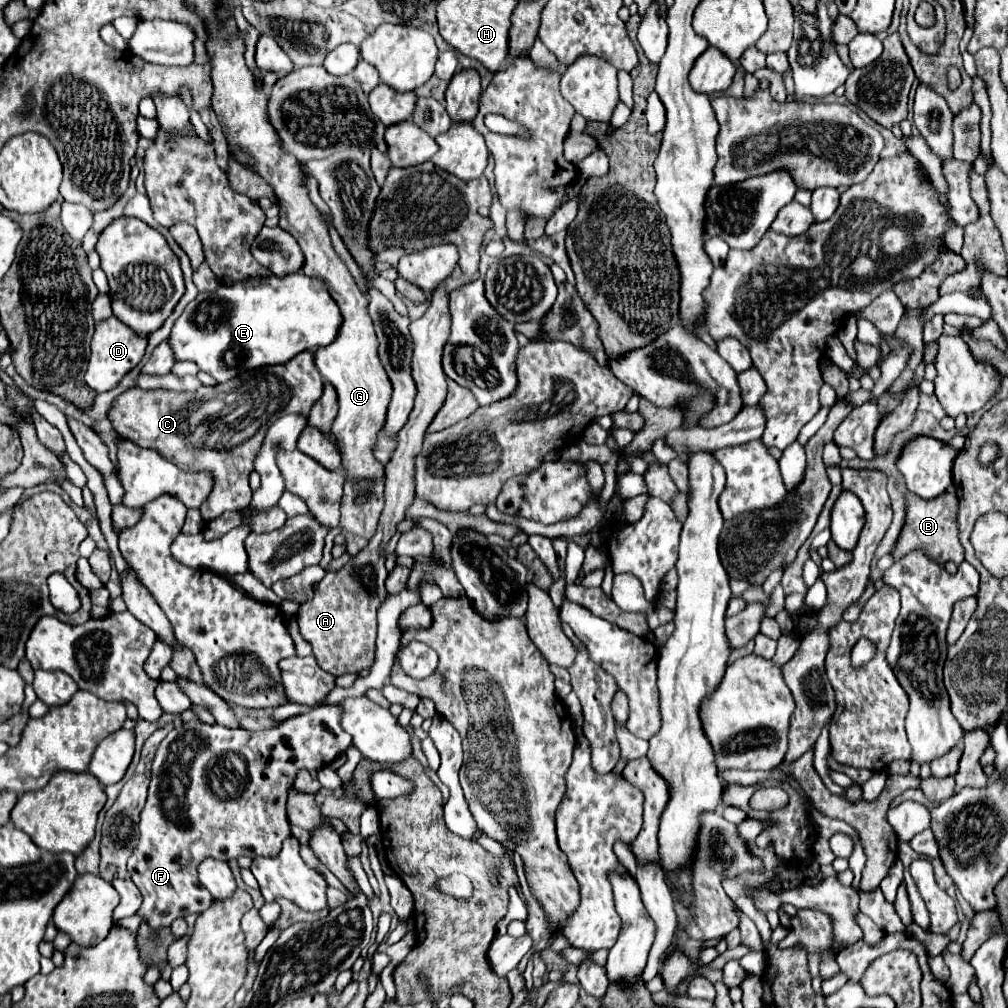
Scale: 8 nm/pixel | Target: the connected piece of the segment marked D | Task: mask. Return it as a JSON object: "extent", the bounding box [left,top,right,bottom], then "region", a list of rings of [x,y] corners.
{"extent":[85,315,147,393],"region":[[[111,315],[105,321],[95,323],[95,333],[93,333],[93,341],[91,341],[91,357],[89,357],[89,367],[85,373],[85,381],[91,389],[95,389],[97,393],[109,391],[113,389],[123,375],[127,375],[143,357],[147,347],[147,339],[137,335],[135,331],[131,331],[131,327],[127,327],[123,321],[119,321],[115,315]]]}

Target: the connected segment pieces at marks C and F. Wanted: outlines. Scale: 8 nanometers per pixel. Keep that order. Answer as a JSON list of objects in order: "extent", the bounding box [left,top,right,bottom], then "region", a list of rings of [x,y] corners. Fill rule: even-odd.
[{"extent":[107,351,323,521],"region":[[[303,351],[291,363],[245,371],[227,383],[199,387],[195,393],[143,391],[131,387],[113,401],[107,417],[119,437],[141,447],[159,447],[167,459],[179,463],[185,471],[211,471],[215,475],[215,487],[201,505],[203,519],[211,521],[225,511],[249,507],[253,497],[249,475],[267,429],[275,419],[291,411],[309,415],[311,403],[321,393],[323,379],[315,371],[313,351]]]},{"extent":[127,705,351,931],"region":[[[321,705],[311,711],[291,717],[279,727],[269,731],[247,731],[247,729],[229,729],[223,725],[207,725],[203,721],[187,721],[177,725],[159,745],[153,759],[153,777],[149,785],[147,805],[141,813],[141,839],[133,855],[129,857],[127,869],[133,883],[137,885],[143,903],[135,915],[149,925],[151,931],[169,927],[173,919],[203,913],[213,897],[207,889],[199,885],[197,867],[203,859],[213,857],[221,861],[245,857],[275,857],[285,837],[291,835],[289,819],[285,811],[287,789],[295,781],[299,769],[321,769],[331,763],[337,755],[345,753],[351,737],[339,727],[339,707]],[[217,765],[223,777],[221,795],[213,793],[209,785],[209,773]]]}]

